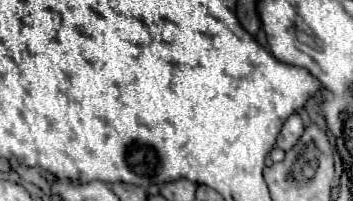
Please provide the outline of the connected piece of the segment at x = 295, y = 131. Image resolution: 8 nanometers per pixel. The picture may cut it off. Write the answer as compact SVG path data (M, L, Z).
M293 113L285 121L285 125L283 125L283 129L281 129L279 137L277 137L277 147L287 151L289 147L293 147L293 143L297 143L297 139L301 137L301 131L303 131L303 121L301 121L301 117L297 113Z

